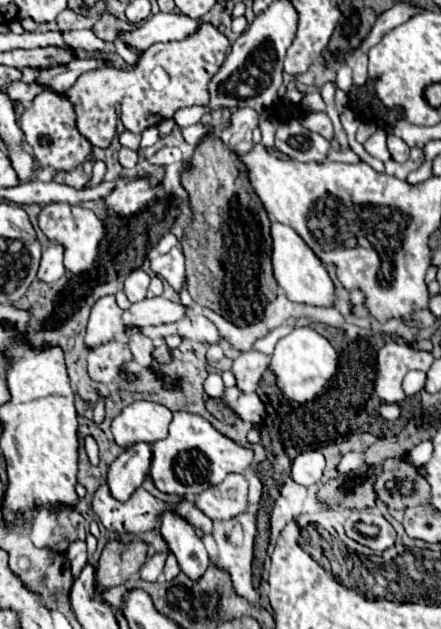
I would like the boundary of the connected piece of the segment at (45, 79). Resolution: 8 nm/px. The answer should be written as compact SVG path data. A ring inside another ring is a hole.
M75 59L75 61L67 63L67 65L61 65L61 67L41 69L37 73L35 81L39 85L55 89L57 93L65 93L79 79L79 75L83 75L83 73L87 73L91 69L99 69L103 65L105 65L105 61L99 61L99 59Z

